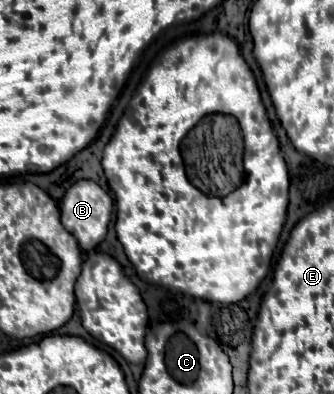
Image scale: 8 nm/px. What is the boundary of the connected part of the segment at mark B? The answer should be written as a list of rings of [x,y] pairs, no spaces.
[[[81,179],[81,181],[73,183],[73,185],[65,191],[59,209],[61,209],[61,223],[63,223],[63,227],[65,227],[69,233],[73,233],[73,237],[77,237],[77,243],[81,245],[81,249],[89,251],[89,249],[97,247],[97,245],[105,239],[105,235],[107,235],[107,225],[109,225],[109,221],[111,221],[113,199],[111,199],[111,195],[109,195],[105,189],[101,189],[95,181]]]

